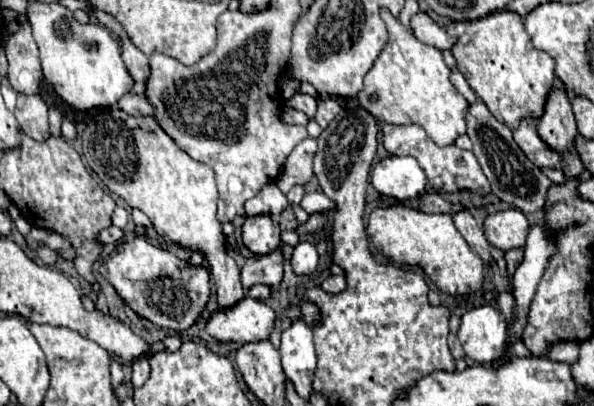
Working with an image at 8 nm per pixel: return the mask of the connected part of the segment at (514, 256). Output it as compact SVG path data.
M512 248L512 250L506 252L506 264L508 264L508 274L510 274L510 276L512 276L512 272L518 268L522 256L524 256L524 250L522 250L522 248Z

